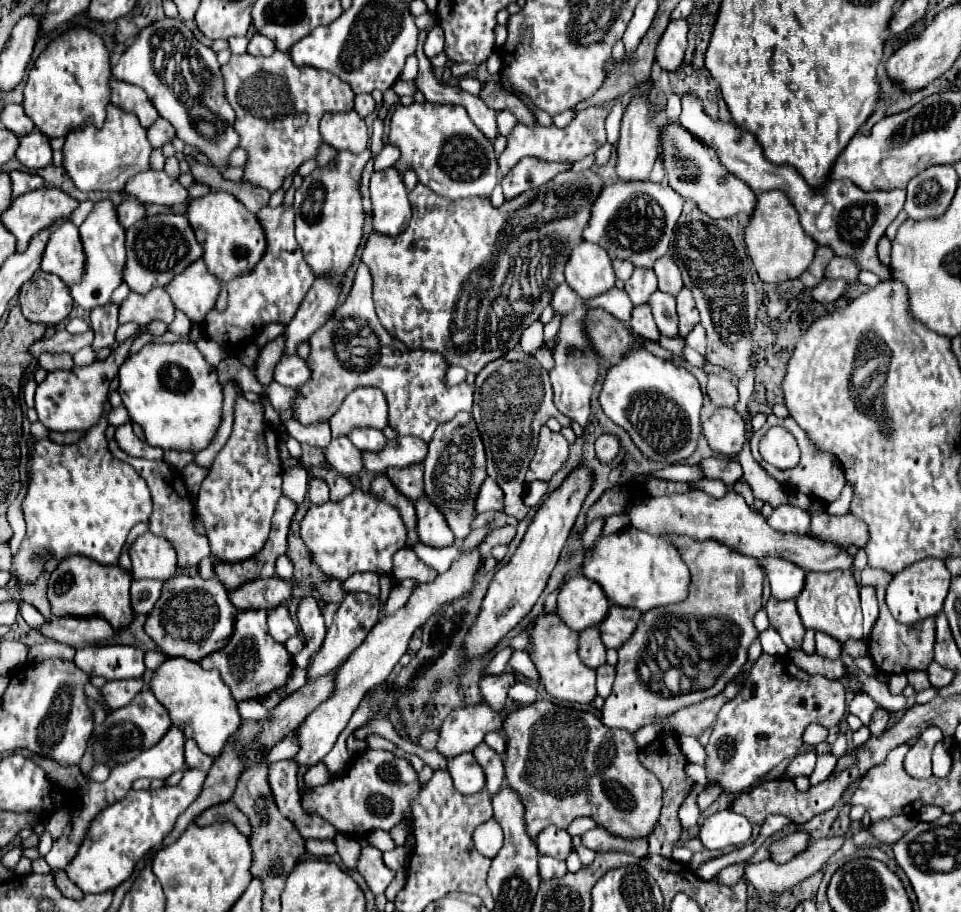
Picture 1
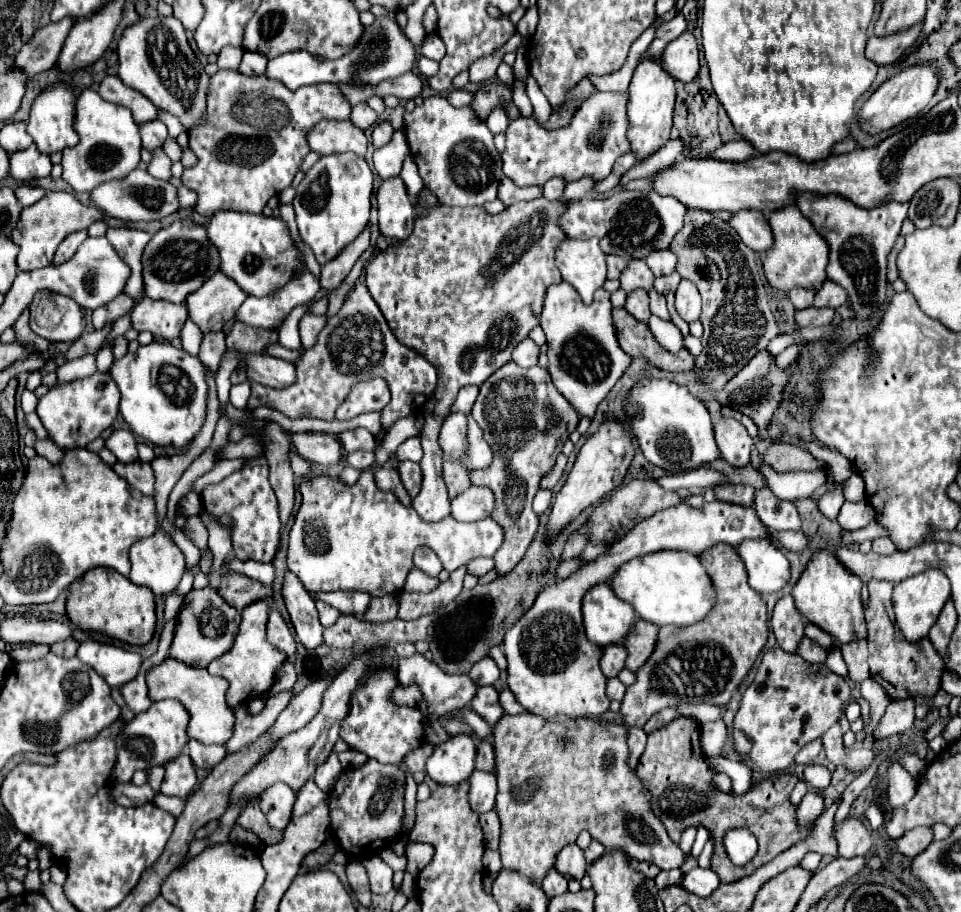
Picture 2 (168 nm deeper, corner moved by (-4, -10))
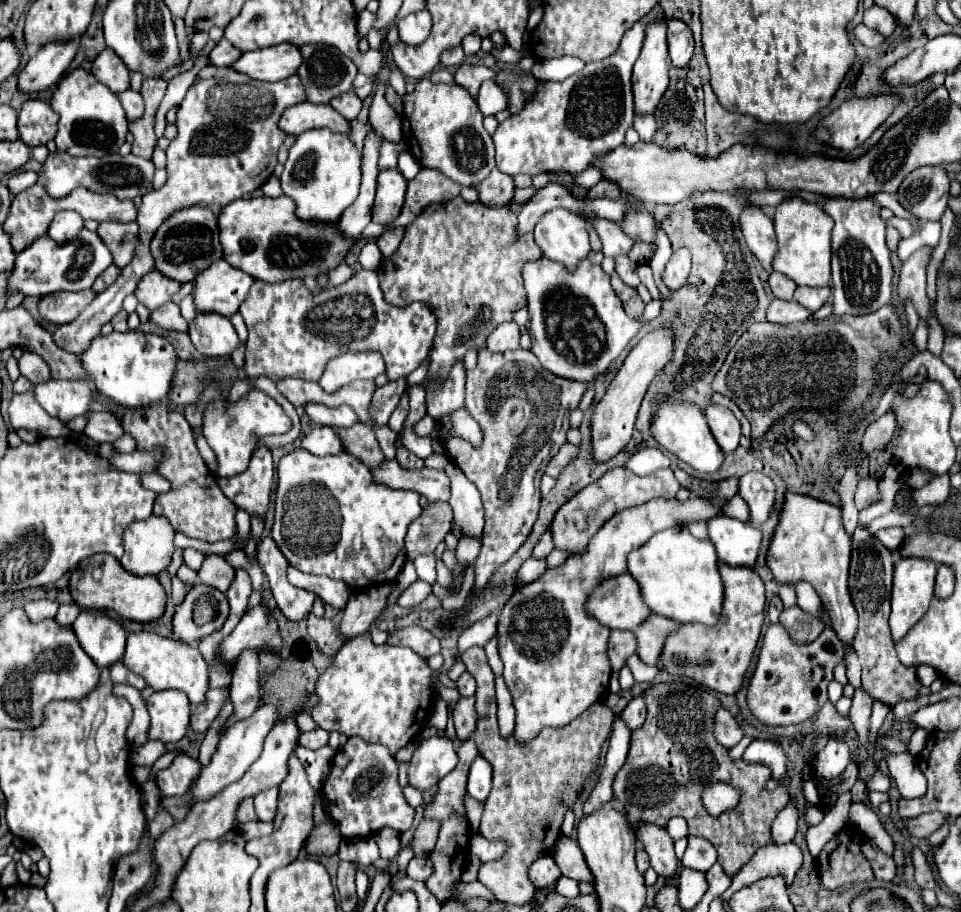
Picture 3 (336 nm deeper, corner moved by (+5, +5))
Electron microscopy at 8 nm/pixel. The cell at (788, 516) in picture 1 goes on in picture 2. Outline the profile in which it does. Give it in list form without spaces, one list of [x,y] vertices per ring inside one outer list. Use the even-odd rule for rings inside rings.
[[[762,488],[756,492],[754,500],[754,510],[758,512],[760,520],[776,532],[786,532],[786,530],[802,530],[802,520],[792,502],[780,502],[778,498],[772,496],[768,488]]]

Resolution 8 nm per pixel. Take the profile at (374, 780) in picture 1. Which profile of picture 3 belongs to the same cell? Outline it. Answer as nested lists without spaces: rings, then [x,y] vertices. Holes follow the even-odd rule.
[[[351,737],[347,745],[335,755],[333,771],[321,791],[325,809],[339,825],[345,839],[367,837],[383,827],[405,833],[413,825],[415,809],[405,801],[397,783],[397,761],[383,745],[371,745],[359,737]]]

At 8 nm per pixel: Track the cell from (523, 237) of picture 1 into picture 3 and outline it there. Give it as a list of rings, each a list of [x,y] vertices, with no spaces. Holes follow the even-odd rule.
[[[455,197],[447,203],[441,203],[441,205],[429,205],[421,211],[421,215],[417,217],[415,221],[415,229],[405,229],[405,237],[397,249],[397,253],[391,257],[391,259],[383,259],[381,261],[381,267],[379,267],[379,281],[381,281],[381,289],[383,289],[383,295],[385,299],[395,305],[395,307],[407,307],[409,303],[413,301],[421,301],[425,305],[429,305],[433,309],[433,313],[437,315],[437,335],[435,335],[435,341],[433,341],[433,347],[431,347],[431,369],[429,369],[429,375],[427,379],[445,379],[451,365],[459,359],[465,357],[465,353],[471,349],[471,347],[477,347],[477,349],[483,349],[485,347],[485,339],[487,335],[499,325],[499,323],[505,323],[505,321],[511,321],[513,319],[513,313],[519,309],[519,307],[525,307],[527,305],[527,297],[525,297],[525,287],[523,287],[523,277],[521,277],[521,269],[525,263],[529,261],[537,261],[543,253],[541,249],[535,245],[533,237],[531,235],[523,235],[523,237],[517,237],[515,235],[515,227],[517,227],[517,213],[511,213],[507,207],[499,207],[499,209],[487,209],[485,205],[481,203],[467,203],[463,201],[461,197]]]

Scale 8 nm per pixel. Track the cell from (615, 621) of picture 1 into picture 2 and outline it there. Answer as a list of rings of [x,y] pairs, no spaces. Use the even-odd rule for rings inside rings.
[[[642,618],[636,620],[636,624],[632,626],[632,632],[628,632],[628,636],[624,638],[624,648],[628,648],[628,660],[626,660],[626,668],[628,670],[638,670],[648,656],[654,650],[654,642],[656,642],[656,634],[658,634],[658,626],[652,622],[644,622]]]

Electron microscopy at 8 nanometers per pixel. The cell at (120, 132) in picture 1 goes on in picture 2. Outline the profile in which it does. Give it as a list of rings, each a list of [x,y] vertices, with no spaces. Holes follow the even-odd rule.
[[[86,88],[78,96],[76,102],[76,124],[74,124],[80,142],[74,148],[64,148],[62,156],[62,178],[76,192],[92,192],[96,184],[104,184],[108,180],[124,180],[128,172],[138,168],[140,164],[140,128],[132,120],[132,112],[128,108],[110,104],[100,98],[98,92]]]

